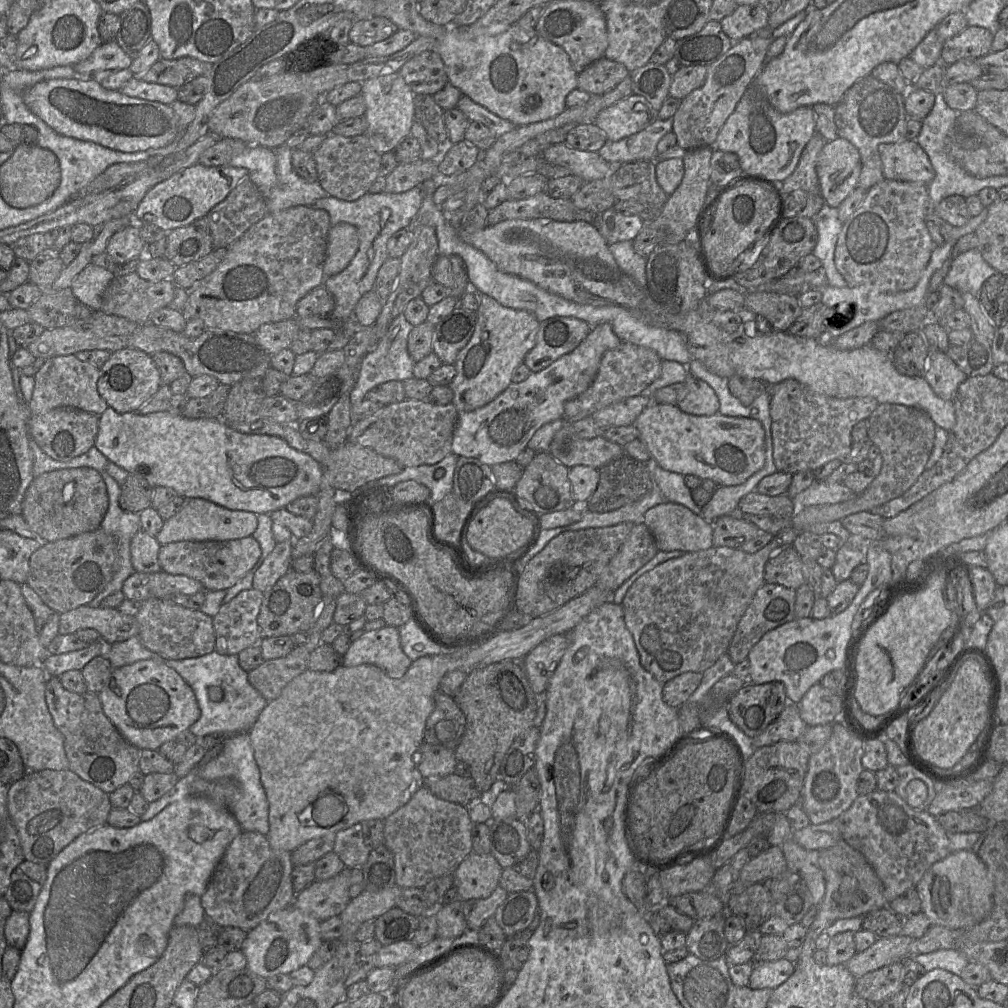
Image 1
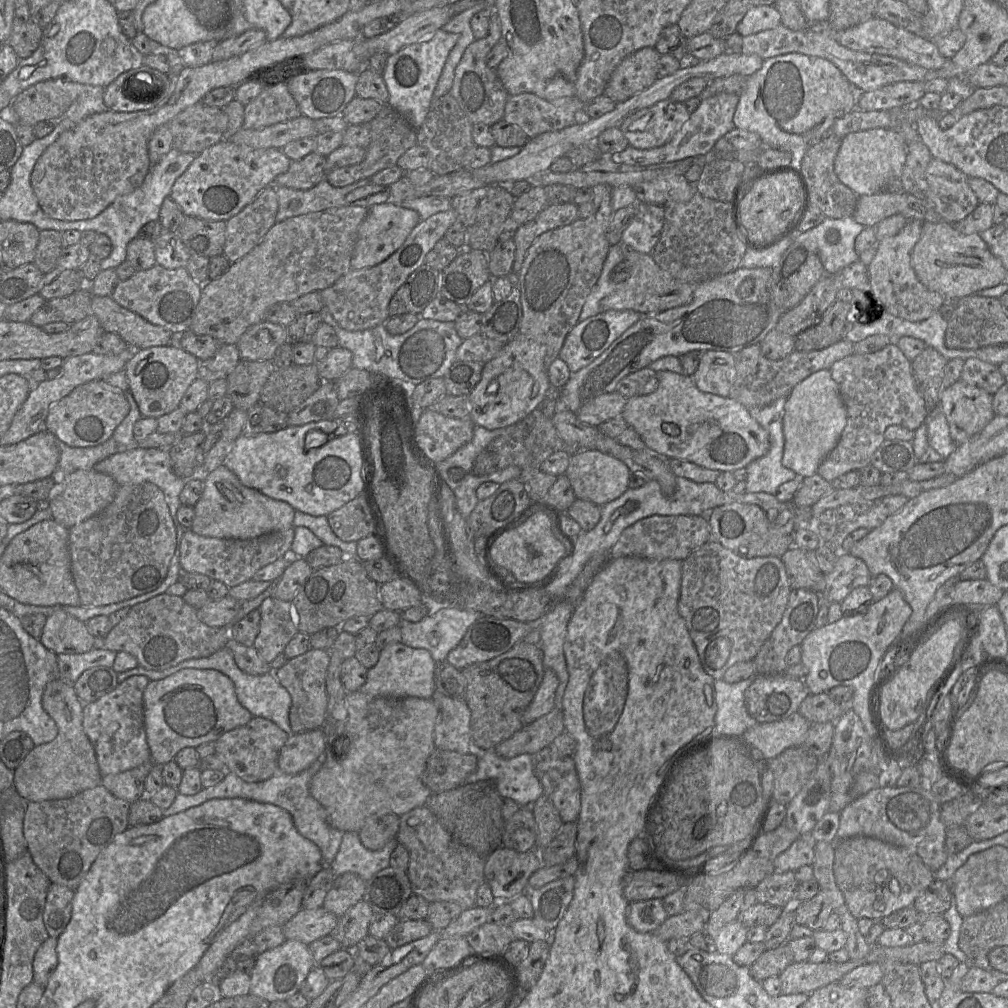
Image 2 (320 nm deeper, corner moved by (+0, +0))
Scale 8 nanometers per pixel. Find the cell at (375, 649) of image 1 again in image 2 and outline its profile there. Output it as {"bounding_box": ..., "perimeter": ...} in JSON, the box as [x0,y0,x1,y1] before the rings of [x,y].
{"bounding_box":[358,642,435,699],"perimeter":[[[401,642],[390,643],[380,650],[378,662],[368,669],[366,682],[358,691],[374,697],[429,699],[435,691],[435,667],[429,651],[411,648]]]}

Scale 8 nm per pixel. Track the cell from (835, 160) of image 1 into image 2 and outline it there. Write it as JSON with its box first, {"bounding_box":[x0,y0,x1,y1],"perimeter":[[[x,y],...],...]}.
{"bounding_box":[834,128,907,196],"perimeter":[[[888,128],[849,133],[841,140],[834,160],[834,172],[858,196],[881,191],[903,192],[900,191],[900,178],[907,157],[907,145],[898,133]]]}

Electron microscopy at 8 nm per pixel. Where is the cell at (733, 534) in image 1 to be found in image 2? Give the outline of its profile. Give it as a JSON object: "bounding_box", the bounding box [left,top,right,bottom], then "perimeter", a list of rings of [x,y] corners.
{"bounding_box":[708,503,796,558],"perimeter":[[[730,503],[714,508],[708,516],[711,540],[720,543],[736,555],[745,558],[781,556],[791,547],[796,532],[796,516],[791,510],[777,510],[779,516],[768,521],[759,506],[746,503]]]}

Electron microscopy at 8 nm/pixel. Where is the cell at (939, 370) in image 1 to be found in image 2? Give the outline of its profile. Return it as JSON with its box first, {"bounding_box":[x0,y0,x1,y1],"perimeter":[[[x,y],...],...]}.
{"bounding_box":[939,379,994,445],"perimeter":[[[961,379],[942,390],[939,398],[953,441],[960,445],[981,432],[994,418],[993,396]]]}

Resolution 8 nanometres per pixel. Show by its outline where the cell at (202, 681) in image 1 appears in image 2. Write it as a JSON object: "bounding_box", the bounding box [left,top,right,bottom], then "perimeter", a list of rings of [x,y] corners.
{"bounding_box":[117,647,294,736],"perimeter":[[[224,647],[212,655],[203,658],[193,658],[182,661],[176,666],[164,670],[148,670],[142,666],[117,673],[120,682],[131,676],[146,676],[151,681],[161,680],[167,676],[185,668],[192,669],[214,669],[228,676],[234,683],[237,699],[240,704],[246,708],[253,717],[262,717],[274,722],[279,728],[285,731],[289,736],[294,734],[289,723],[289,710],[291,706],[291,696],[289,692],[278,682],[273,671],[263,675],[252,675],[241,670],[235,663],[231,650]]]}

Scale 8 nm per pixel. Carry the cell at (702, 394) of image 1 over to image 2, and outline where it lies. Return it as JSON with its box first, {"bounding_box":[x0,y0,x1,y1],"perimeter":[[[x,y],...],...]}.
{"bounding_box":[692,350,735,397],"perimeter":[[[717,350],[704,351],[699,366],[692,375],[700,391],[722,397],[729,397],[735,378],[734,355]]]}

